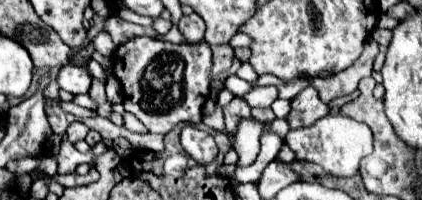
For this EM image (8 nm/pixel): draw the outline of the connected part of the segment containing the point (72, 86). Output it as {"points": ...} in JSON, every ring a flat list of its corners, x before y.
{"points":[[66,65,58,73,58,79,56,81,58,81,58,85,62,89,78,95,78,93,88,93,88,89,92,85,92,75,88,73,88,69,74,67,74,65]]}

